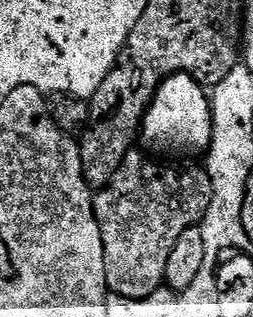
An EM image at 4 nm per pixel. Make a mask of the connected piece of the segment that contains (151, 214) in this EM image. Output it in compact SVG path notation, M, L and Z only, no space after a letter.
M140 151L127 153L119 170L115 170L115 178L111 178L109 185L100 189L93 198L95 218L103 238L103 258L110 293L128 300L146 300L165 284L167 258L175 242L179 242L179 234L188 228L198 227L204 221L213 197L213 180L204 167L172 168L169 165L172 163L158 162Z

